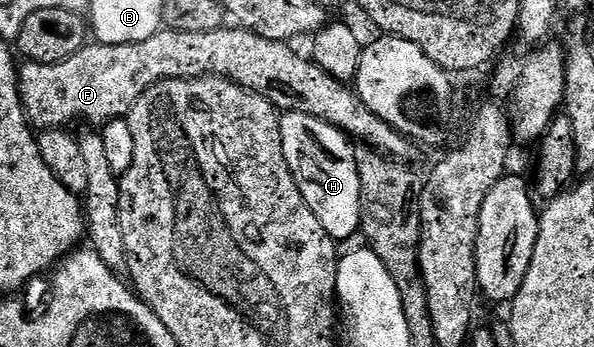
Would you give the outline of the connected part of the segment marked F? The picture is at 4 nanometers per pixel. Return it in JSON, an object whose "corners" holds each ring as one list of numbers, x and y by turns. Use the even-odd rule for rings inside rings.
{"corners":[[166,26,162,31,152,34,152,38,144,38,144,42,127,44,90,42,64,62,23,63,18,73,18,89,22,95,22,108,26,111,26,118,35,129,62,130,70,126,73,120,86,120,82,122,90,126,101,126,110,120,129,117,138,96,147,92,154,84,160,83,161,80,194,80,198,76,221,76,224,80,232,80,242,88,248,89,249,92,260,94,283,113,299,112,326,120,334,128,346,133,347,137,361,142,367,148,375,148,386,156,393,156,395,160,409,161,411,159,409,156,416,151,411,141,392,126,388,126,384,118,380,118,368,108,349,83,332,78,320,65,315,64,313,59,306,57,305,60,289,43,260,38,260,34,237,26,231,28,223,26,212,30,211,33,186,33]]}

